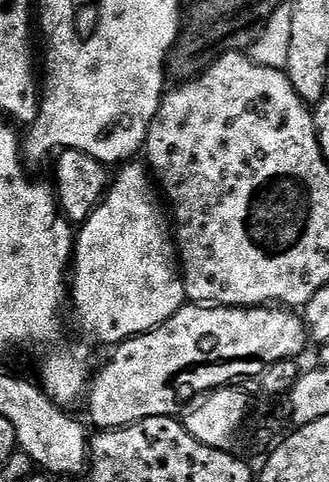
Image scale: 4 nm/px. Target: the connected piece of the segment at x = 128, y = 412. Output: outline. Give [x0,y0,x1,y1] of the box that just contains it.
[86,302,309,431]

